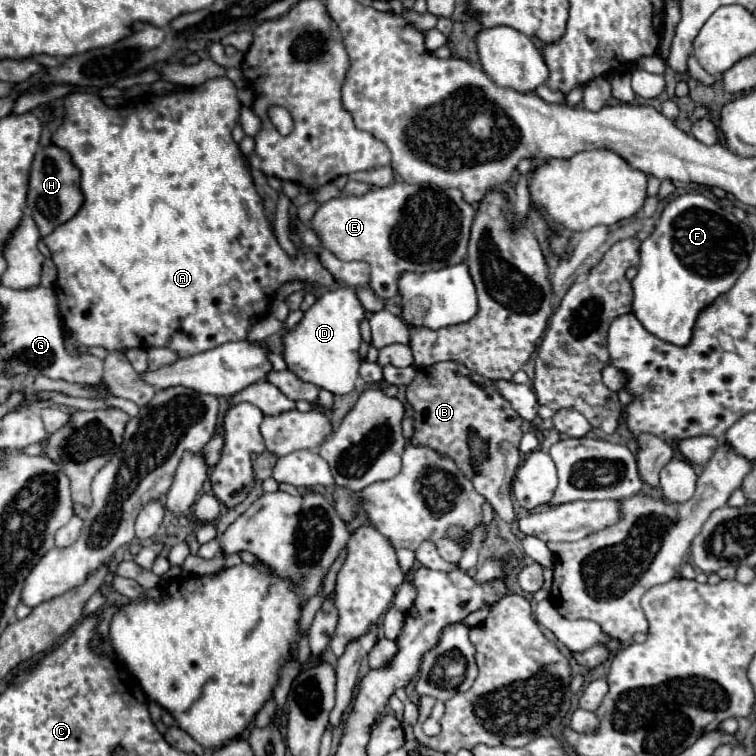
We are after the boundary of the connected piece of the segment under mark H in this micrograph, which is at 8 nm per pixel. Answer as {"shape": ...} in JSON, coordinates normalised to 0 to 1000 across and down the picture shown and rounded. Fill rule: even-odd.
{"shape":[[[75,193],[54,196],[46,204],[41,233],[38,233],[38,254],[36,254],[36,275],[41,288],[46,291],[54,312],[62,312],[83,294],[94,291],[110,270],[110,257],[104,251],[104,225],[97,220],[94,206]]]}

